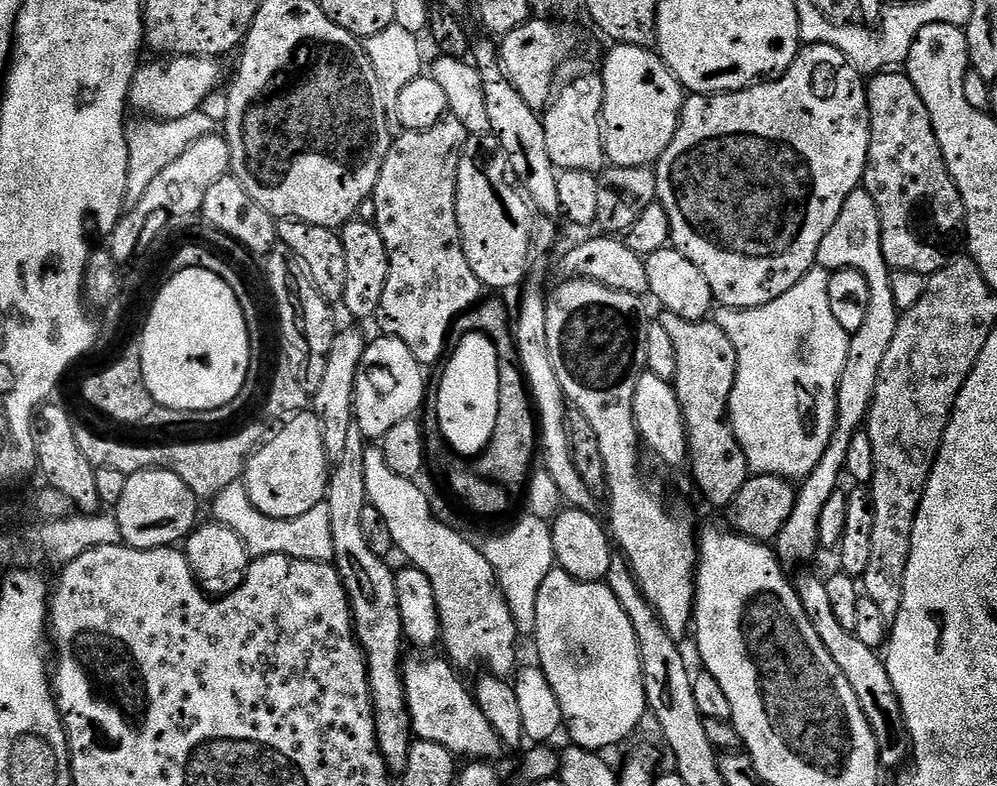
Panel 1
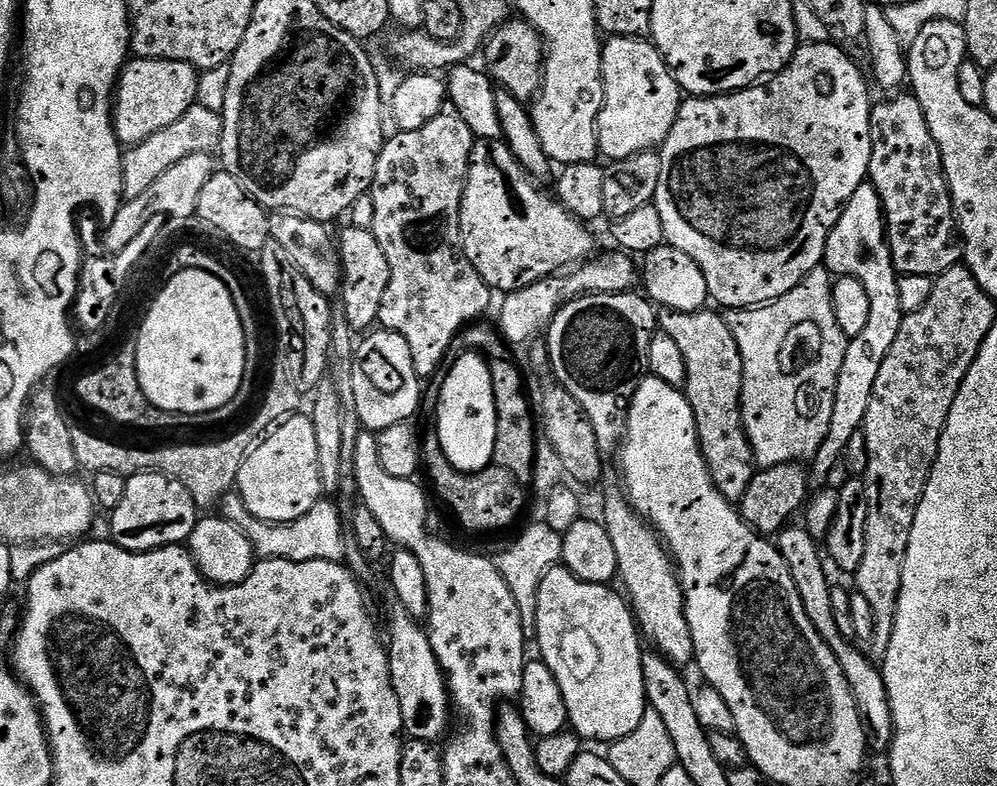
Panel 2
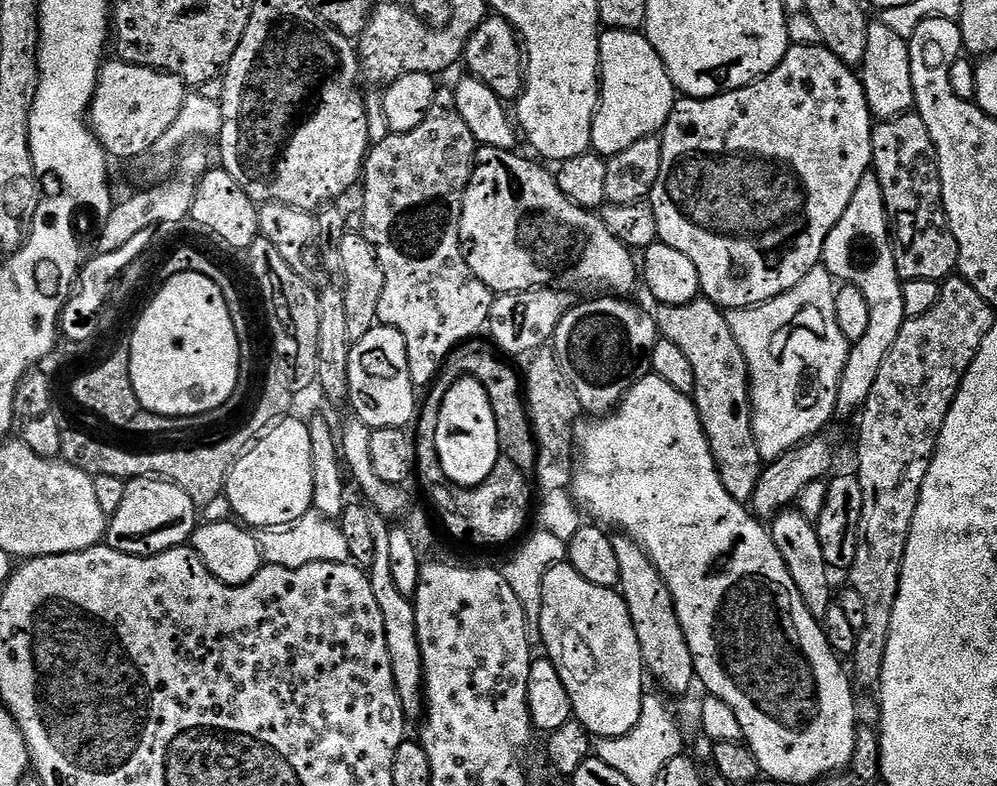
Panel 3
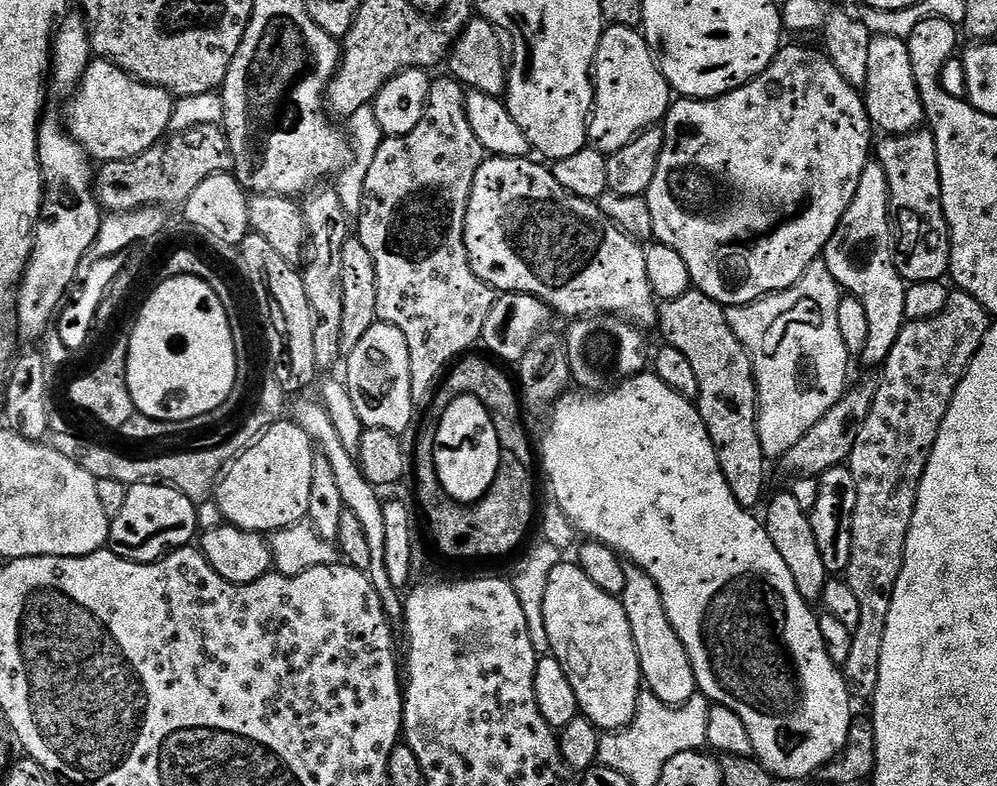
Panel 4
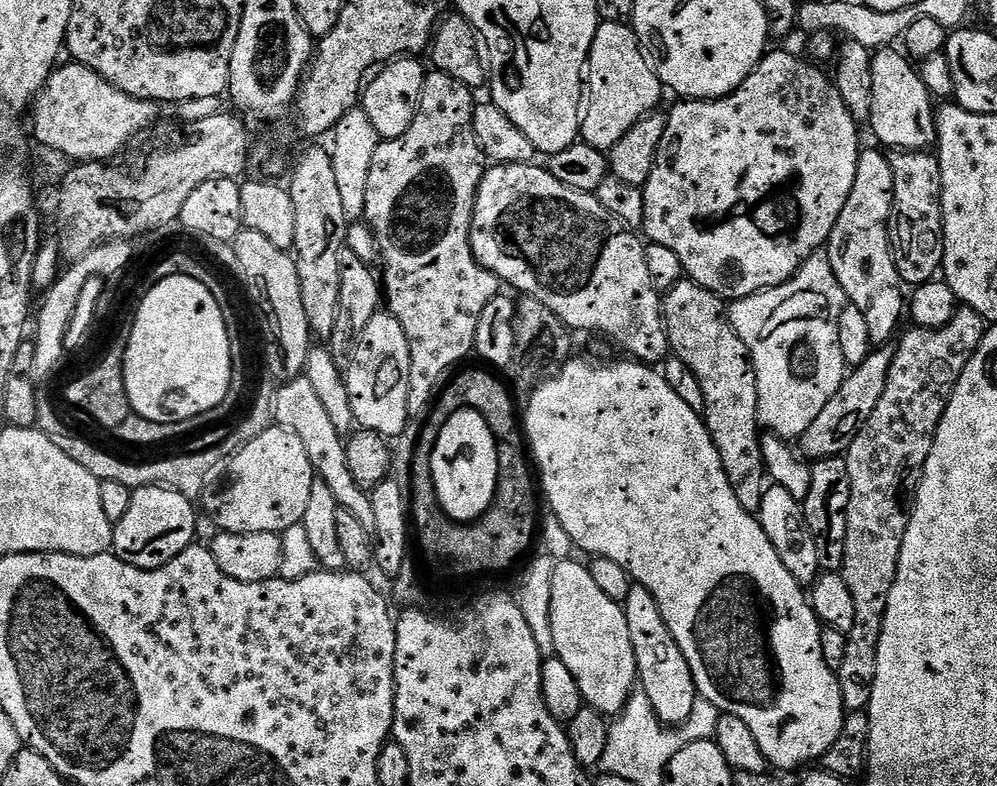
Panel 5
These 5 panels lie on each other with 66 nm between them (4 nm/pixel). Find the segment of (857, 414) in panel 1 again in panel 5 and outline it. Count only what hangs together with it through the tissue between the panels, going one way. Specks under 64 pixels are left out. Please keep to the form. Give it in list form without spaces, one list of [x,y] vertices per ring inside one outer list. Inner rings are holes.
[[[865,147],[861,151],[858,174],[854,174],[854,186],[850,186],[850,198],[846,198],[846,206],[842,206],[838,222],[834,222],[834,230],[828,239],[826,251],[832,272],[848,295],[848,303],[858,306],[858,310],[862,310],[866,317],[870,342],[873,346],[888,346],[897,335],[896,327],[899,326],[900,319],[905,319],[906,292],[903,292],[905,289],[902,287],[888,241],[894,173],[890,171],[888,156],[879,147],[876,148]]]

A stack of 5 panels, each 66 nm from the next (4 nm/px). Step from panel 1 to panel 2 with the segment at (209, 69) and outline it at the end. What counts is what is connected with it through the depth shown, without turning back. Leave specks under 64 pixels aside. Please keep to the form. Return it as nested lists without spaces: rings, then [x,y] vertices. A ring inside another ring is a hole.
[[[129,59],[120,69],[112,101],[112,125],[121,145],[138,145],[178,122],[197,103],[196,76],[197,69],[181,60]]]

